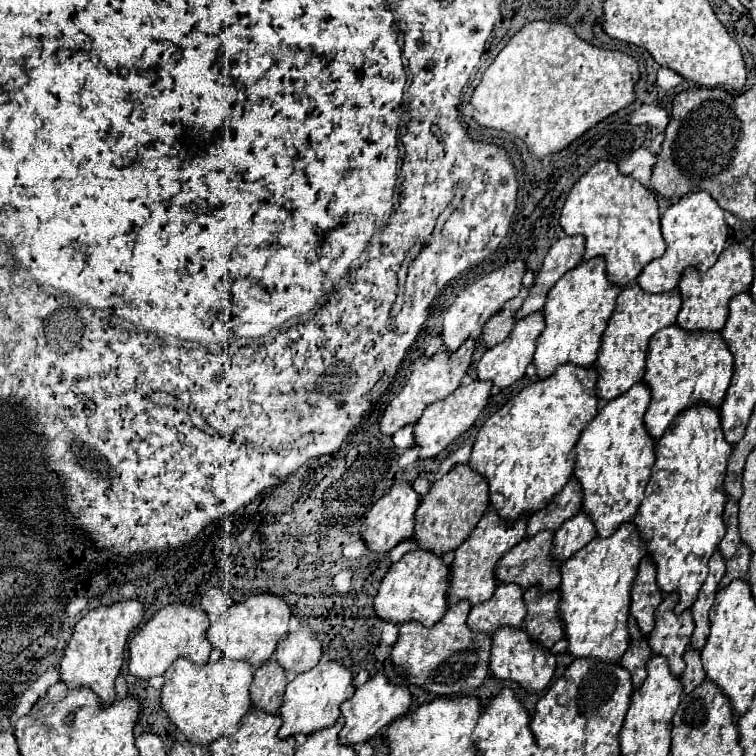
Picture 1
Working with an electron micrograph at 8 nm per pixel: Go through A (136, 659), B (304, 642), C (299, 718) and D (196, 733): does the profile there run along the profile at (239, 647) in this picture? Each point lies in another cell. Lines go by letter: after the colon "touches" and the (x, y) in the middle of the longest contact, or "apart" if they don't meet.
A: touches (206, 631)
B: touches (277, 642)
C: apart
D: touches (242, 659)

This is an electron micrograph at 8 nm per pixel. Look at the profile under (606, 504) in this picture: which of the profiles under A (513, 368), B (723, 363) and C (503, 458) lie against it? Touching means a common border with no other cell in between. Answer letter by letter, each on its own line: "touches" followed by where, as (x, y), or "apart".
A: apart
B: touches (647, 410)
C: touches (579, 438)

